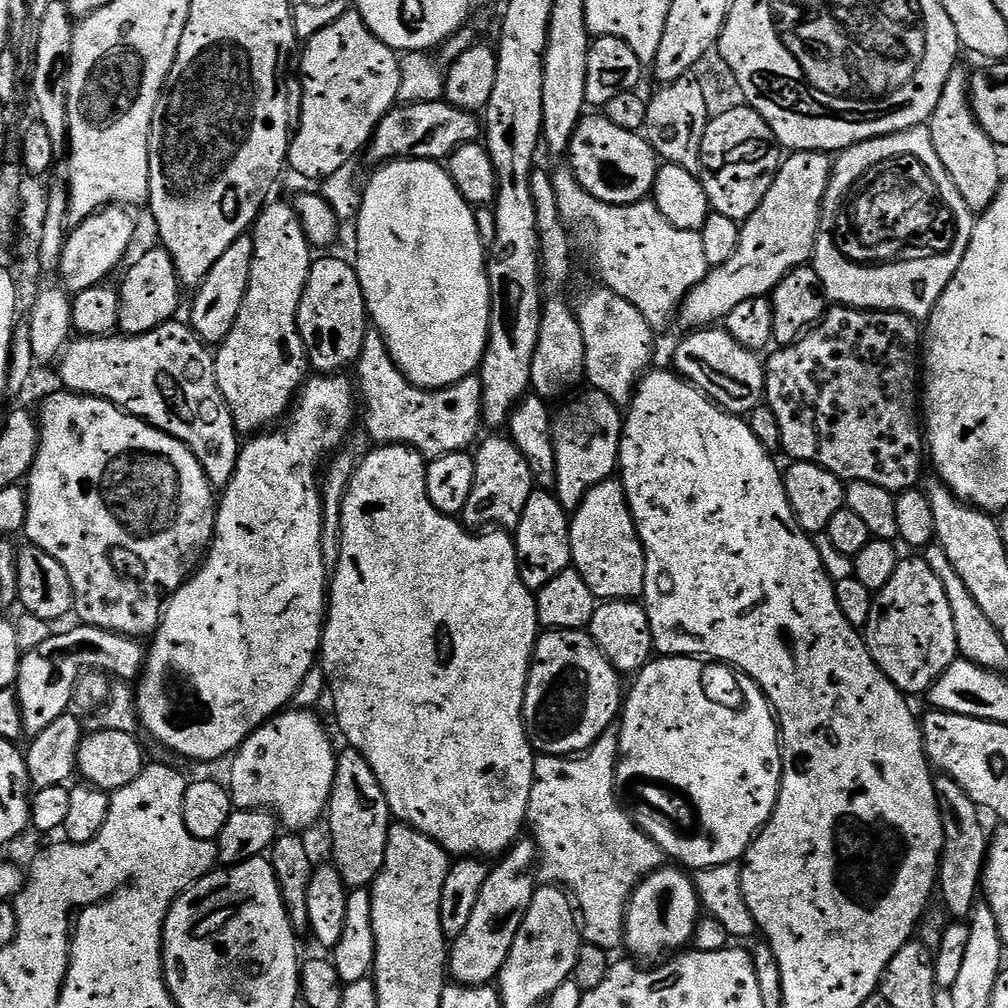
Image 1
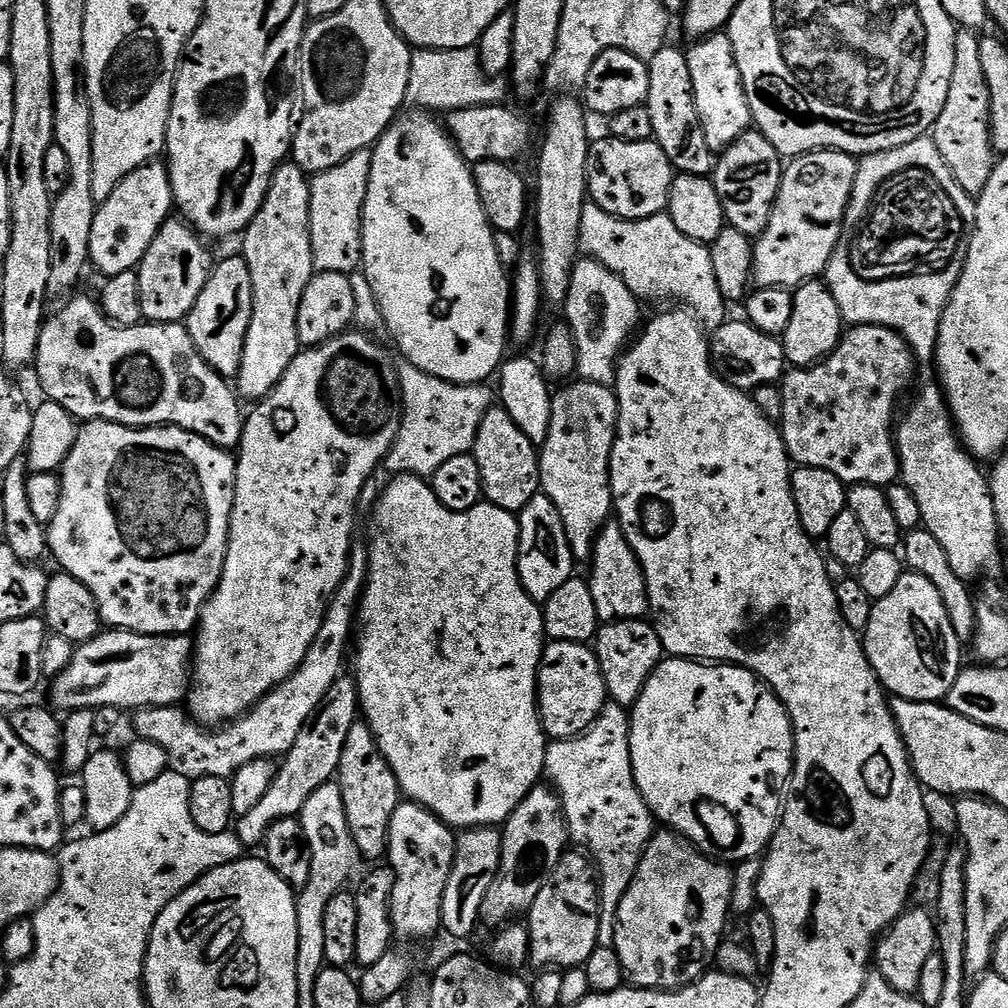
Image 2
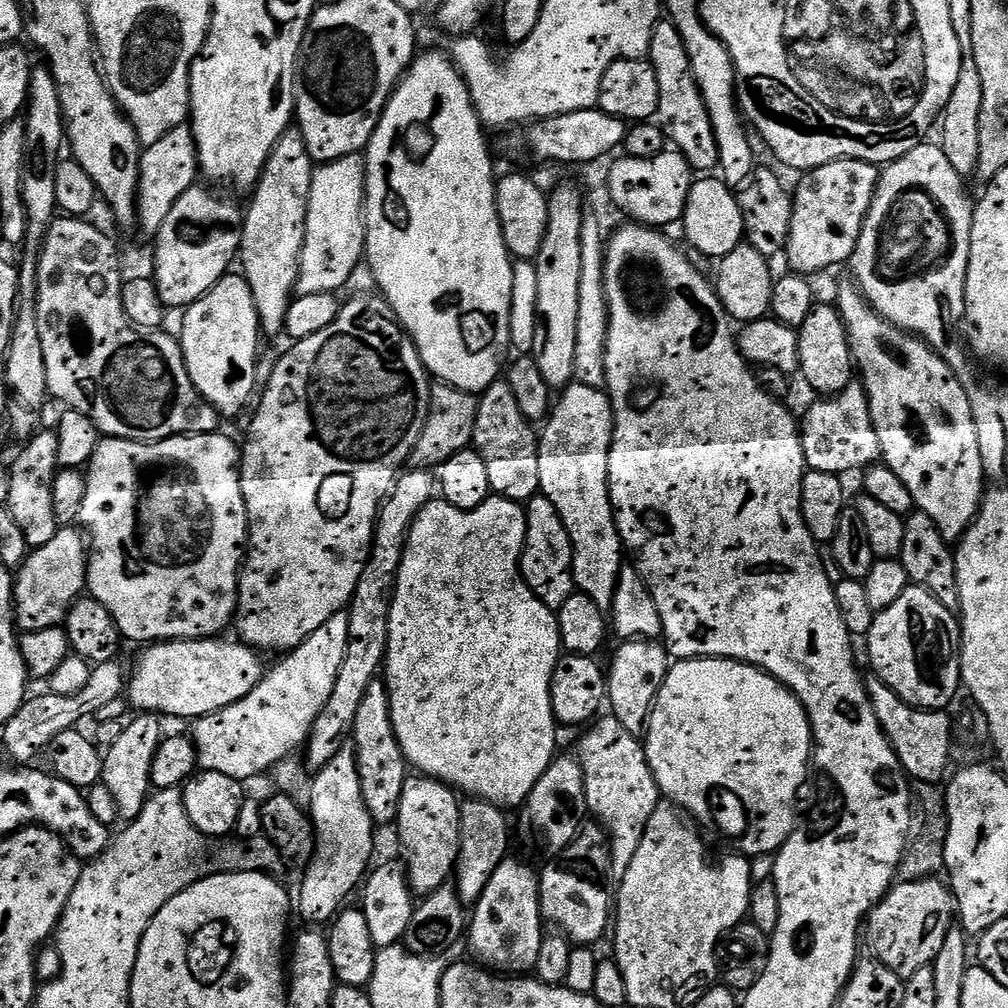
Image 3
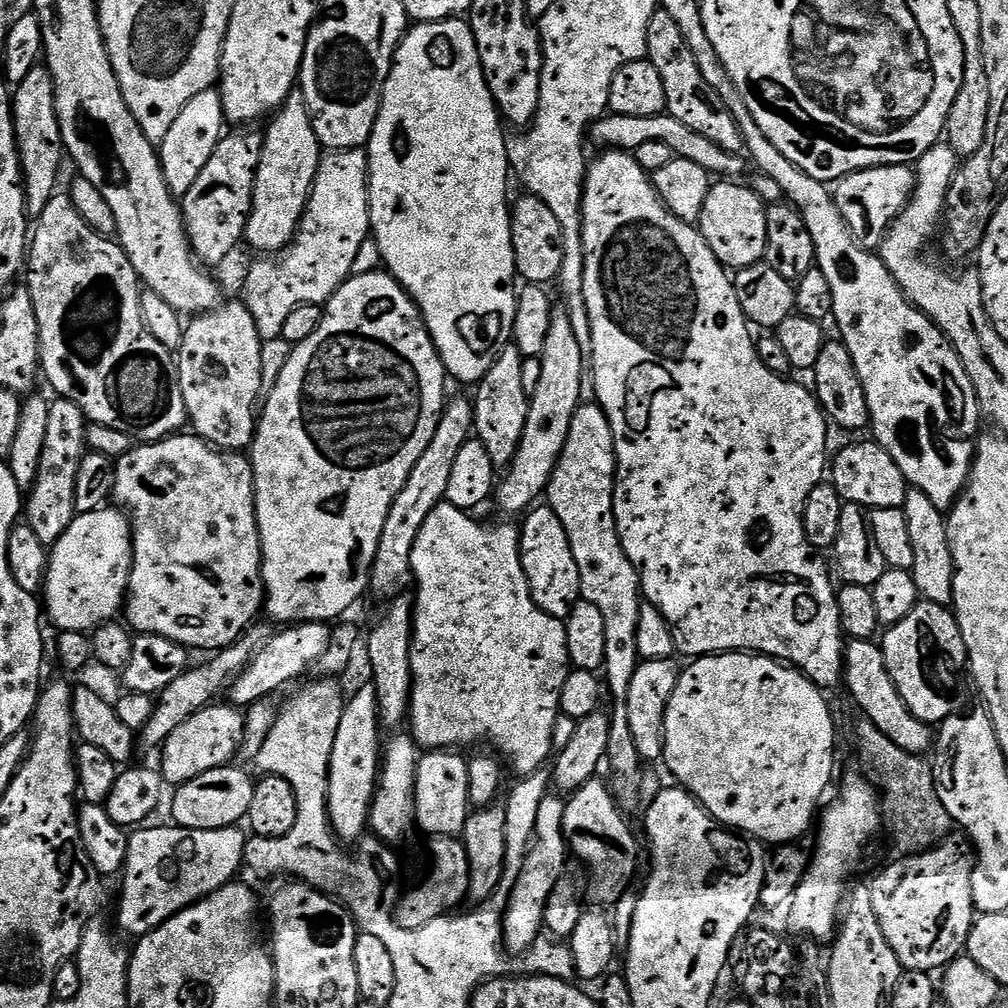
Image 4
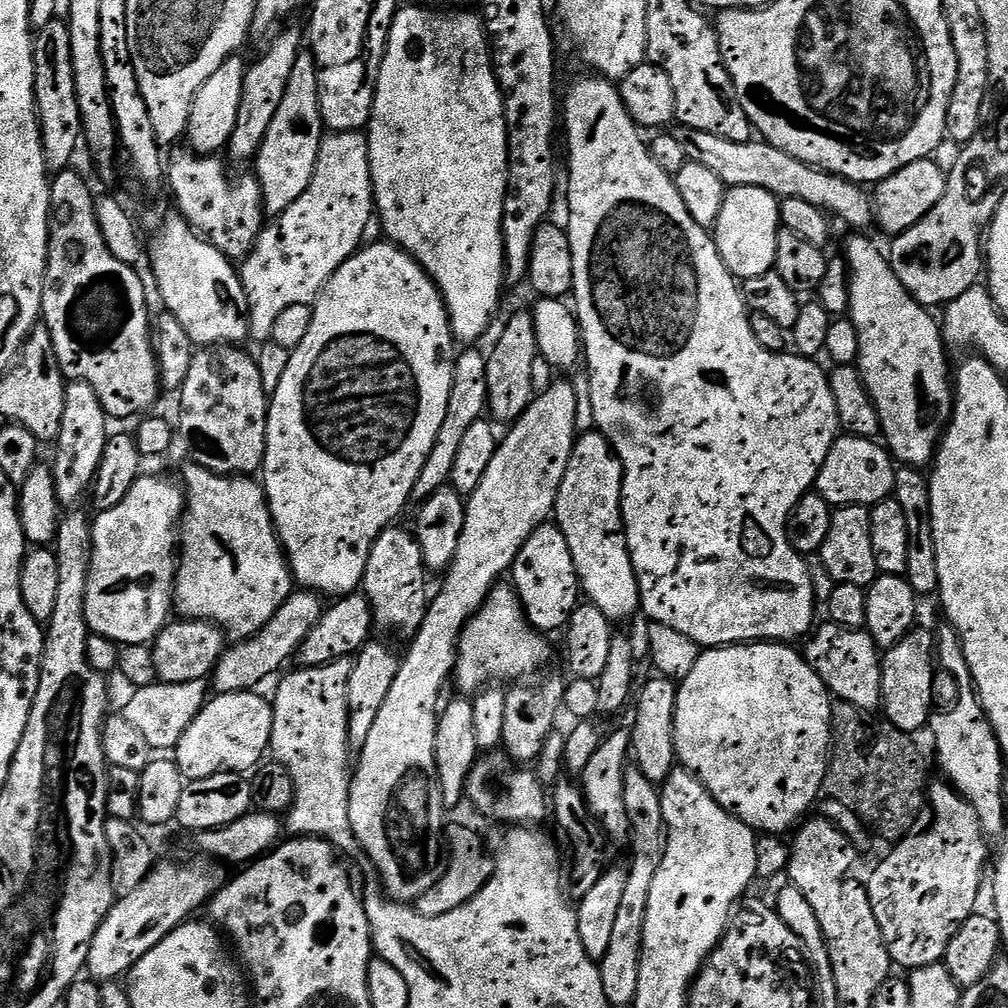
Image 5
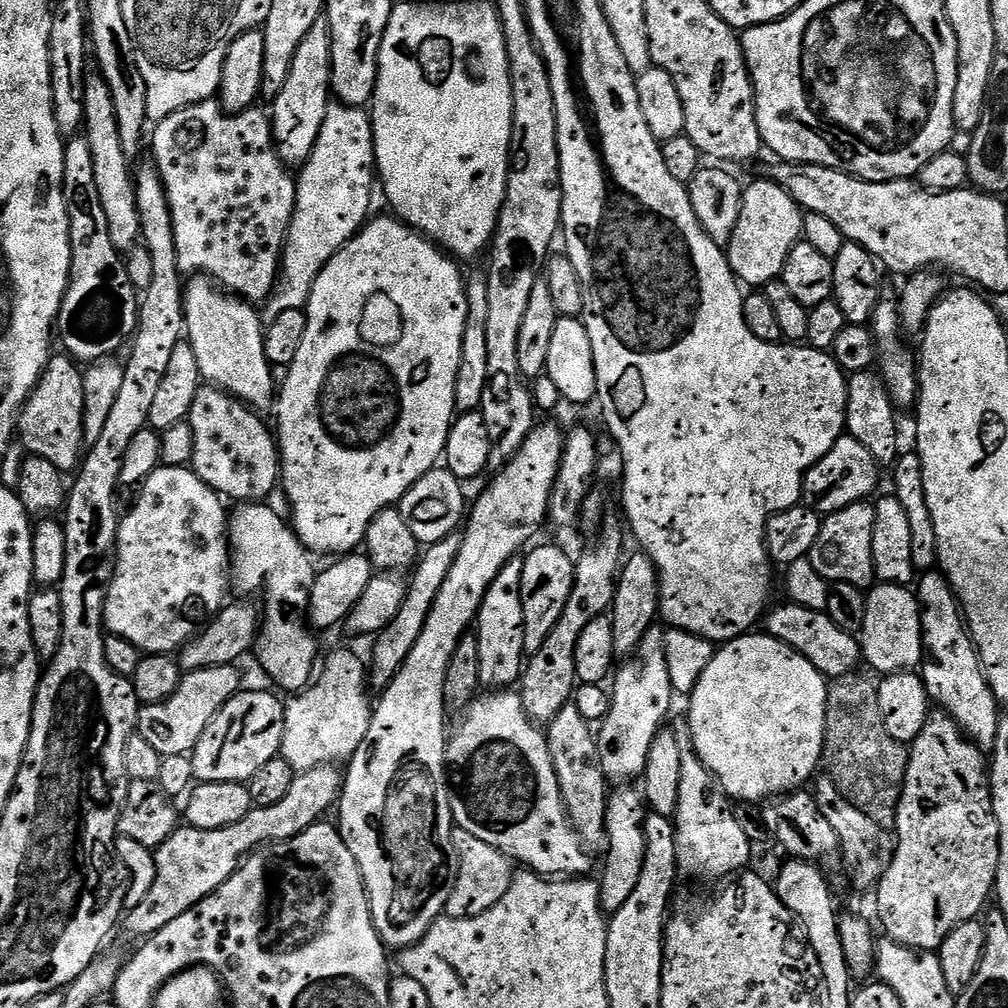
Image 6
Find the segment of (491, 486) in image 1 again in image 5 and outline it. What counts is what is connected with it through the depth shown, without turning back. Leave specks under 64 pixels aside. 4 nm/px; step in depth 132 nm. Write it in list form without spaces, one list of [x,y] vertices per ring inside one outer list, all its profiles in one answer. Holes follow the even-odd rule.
[[[531,311],[516,312],[504,324],[492,353],[487,353],[486,386],[488,406],[493,421],[501,420],[504,426],[511,425],[529,408],[534,399],[530,378],[534,375],[534,358],[539,353],[538,338],[535,337],[535,318]]]

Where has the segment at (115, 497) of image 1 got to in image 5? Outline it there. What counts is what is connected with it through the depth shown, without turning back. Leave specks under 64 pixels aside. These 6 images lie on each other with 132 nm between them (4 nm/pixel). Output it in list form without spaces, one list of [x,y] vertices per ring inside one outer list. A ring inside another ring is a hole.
[[[188,462],[184,468],[184,484],[182,491],[186,497],[184,511],[182,513],[182,531],[178,536],[178,567],[176,570],[176,587],[174,589],[174,608],[181,617],[189,620],[207,620],[210,624],[219,626],[225,633],[232,632],[231,639],[239,642],[256,636],[274,618],[276,611],[286,602],[286,598],[294,591],[292,569],[288,566],[288,558],[284,555],[284,547],[280,544],[280,537],[276,535],[276,527],[272,521],[272,515],[268,509],[268,495],[264,493],[263,483],[254,481],[244,474],[221,474],[211,472],[202,466]]]

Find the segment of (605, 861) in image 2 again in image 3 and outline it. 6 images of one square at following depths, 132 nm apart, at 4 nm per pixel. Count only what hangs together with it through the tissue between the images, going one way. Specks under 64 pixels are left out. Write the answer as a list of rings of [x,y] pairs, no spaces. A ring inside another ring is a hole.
[[[601,715],[587,729],[589,732],[581,738],[578,759],[584,775],[584,804],[593,812],[589,813],[598,821],[599,827],[608,833],[612,846],[610,872],[613,877],[619,878],[626,874],[630,862],[634,862],[634,854],[638,854],[638,842],[642,842],[642,834],[646,830],[646,822],[650,822],[650,814],[654,814],[654,810],[662,803],[662,797],[648,765],[643,743],[637,736],[630,734],[630,730],[626,730],[626,726],[622,726],[616,716],[604,715]]]

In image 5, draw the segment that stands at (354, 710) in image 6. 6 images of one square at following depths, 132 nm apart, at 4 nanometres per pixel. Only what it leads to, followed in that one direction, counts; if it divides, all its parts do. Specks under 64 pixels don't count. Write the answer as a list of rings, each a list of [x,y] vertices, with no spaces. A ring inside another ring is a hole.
[[[353,657],[338,658],[329,664],[323,664],[317,668],[305,668],[303,666],[297,667],[297,672],[292,672],[280,685],[276,688],[276,700],[271,701],[272,705],[272,742],[270,745],[270,752],[275,763],[286,766],[286,770],[290,770],[290,778],[294,782],[294,790],[296,791],[296,801],[286,813],[286,828],[288,828],[293,837],[296,838],[319,838],[328,840],[341,853],[361,851],[360,843],[356,840],[354,830],[350,826],[350,790],[352,789],[353,773],[350,771],[350,764],[348,768],[348,752],[350,753],[350,745],[348,743],[348,703],[346,702],[346,694],[350,691],[350,670],[352,669]]]

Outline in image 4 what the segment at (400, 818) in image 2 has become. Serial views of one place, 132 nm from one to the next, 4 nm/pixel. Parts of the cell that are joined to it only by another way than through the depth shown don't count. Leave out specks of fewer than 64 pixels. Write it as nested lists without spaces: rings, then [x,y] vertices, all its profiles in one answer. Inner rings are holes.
[[[428,750],[417,759],[416,762],[416,822],[415,827],[428,832],[429,837],[450,836],[459,837],[463,833],[470,805],[468,791],[470,790],[470,778],[468,777],[468,760],[459,756],[456,750]]]

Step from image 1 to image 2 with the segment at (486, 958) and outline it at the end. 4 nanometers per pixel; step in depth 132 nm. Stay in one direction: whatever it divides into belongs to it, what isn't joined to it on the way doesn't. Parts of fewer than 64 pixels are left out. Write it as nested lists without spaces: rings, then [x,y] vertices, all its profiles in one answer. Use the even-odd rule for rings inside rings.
[[[551,786],[531,788],[526,798],[502,825],[502,862],[486,898],[482,898],[480,924],[499,929],[515,916],[523,917],[538,898],[538,890],[548,881],[548,873],[558,867],[569,847],[568,824],[564,821],[564,807],[556,789]]]

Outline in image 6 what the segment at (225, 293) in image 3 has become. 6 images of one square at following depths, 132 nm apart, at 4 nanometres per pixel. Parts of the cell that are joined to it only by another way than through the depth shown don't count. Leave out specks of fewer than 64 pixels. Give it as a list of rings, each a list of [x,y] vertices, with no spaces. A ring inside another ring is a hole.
[[[202,386],[190,408],[186,421],[194,430],[194,454],[192,455],[191,469],[206,482],[221,497],[235,502],[264,502],[272,491],[277,491],[280,479],[280,449],[273,429],[268,428],[259,420],[257,413],[236,397],[224,392],[220,388]]]

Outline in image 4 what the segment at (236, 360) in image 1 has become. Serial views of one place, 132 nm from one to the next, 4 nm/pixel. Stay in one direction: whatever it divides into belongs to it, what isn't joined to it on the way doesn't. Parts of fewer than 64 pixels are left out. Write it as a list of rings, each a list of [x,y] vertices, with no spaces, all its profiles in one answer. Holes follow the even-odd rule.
[[[298,90],[288,95],[270,123],[268,132],[263,133],[264,145],[256,171],[252,213],[246,233],[247,243],[252,243],[260,254],[279,254],[292,243],[300,227],[300,219],[308,208],[308,196],[312,193],[312,183],[322,155],[322,145],[314,134],[306,98]]]

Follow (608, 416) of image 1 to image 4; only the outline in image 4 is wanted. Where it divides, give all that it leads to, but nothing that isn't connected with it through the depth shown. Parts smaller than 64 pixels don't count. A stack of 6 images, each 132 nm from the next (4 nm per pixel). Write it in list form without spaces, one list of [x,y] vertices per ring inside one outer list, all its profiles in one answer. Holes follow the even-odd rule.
[[[581,403],[570,422],[570,434],[566,434],[556,468],[548,480],[546,504],[554,510],[554,514],[558,514],[558,522],[566,526],[566,538],[570,538],[574,562],[578,562],[581,597],[598,606],[598,611],[606,621],[606,658],[602,676],[606,681],[607,695],[608,692],[612,695],[606,768],[622,784],[620,792],[618,788],[619,797],[628,800],[636,792],[636,782],[642,767],[638,746],[634,746],[634,733],[630,731],[630,718],[626,718],[630,681],[642,659],[638,654],[638,610],[642,603],[642,593],[640,575],[636,573],[630,558],[626,558],[626,550],[616,529],[615,489],[616,447],[610,422],[599,404]]]

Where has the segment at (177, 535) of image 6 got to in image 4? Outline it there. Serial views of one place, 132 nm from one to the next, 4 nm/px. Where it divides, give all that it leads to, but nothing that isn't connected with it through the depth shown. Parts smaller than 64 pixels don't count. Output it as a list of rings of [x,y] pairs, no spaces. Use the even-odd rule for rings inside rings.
[[[105,506],[93,512],[81,512],[70,522],[66,534],[51,545],[48,577],[42,589],[42,608],[60,632],[87,632],[115,621],[125,607],[128,584],[132,578],[132,521],[119,507]]]

